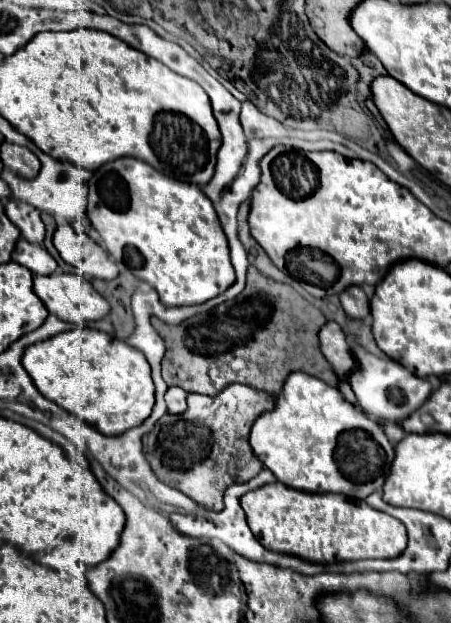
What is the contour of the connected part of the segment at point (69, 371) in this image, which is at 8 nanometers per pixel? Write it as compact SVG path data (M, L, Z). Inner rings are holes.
M81 326L65 330L31 344L23 352L21 364L45 398L77 414L101 434L117 436L139 426L151 414L155 386L145 354L107 332Z

